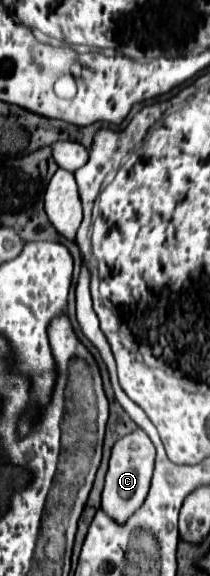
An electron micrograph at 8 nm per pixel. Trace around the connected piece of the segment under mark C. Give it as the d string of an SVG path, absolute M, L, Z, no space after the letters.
M135 430L129 436L123 436L111 452L109 470L105 476L105 488L103 488L103 502L101 508L105 514L109 514L117 524L125 524L125 520L141 508L145 502L145 496L149 492L149 480L153 472L153 460L155 460L155 446L149 440L149 436L143 430Z

